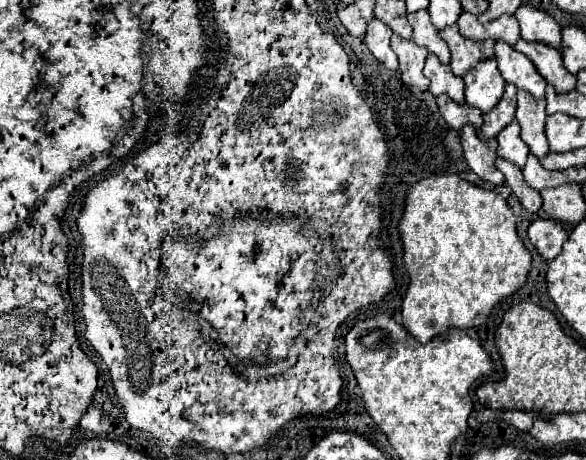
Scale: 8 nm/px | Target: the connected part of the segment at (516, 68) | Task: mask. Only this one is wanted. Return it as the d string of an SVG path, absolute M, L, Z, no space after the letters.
M500 40L494 44L494 58L498 62L502 78L508 84L530 92L534 98L544 98L546 80L538 74L536 66L532 66L532 60L528 60L524 54L516 52L512 46Z

